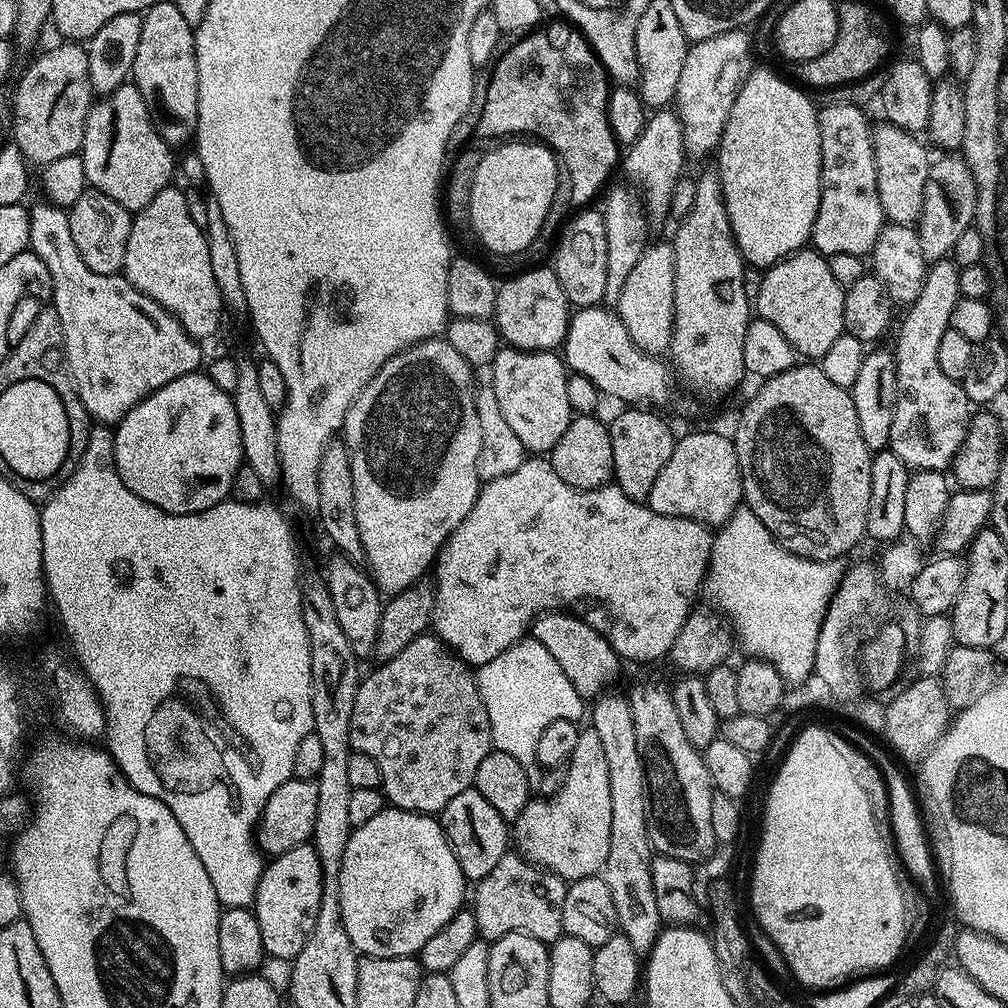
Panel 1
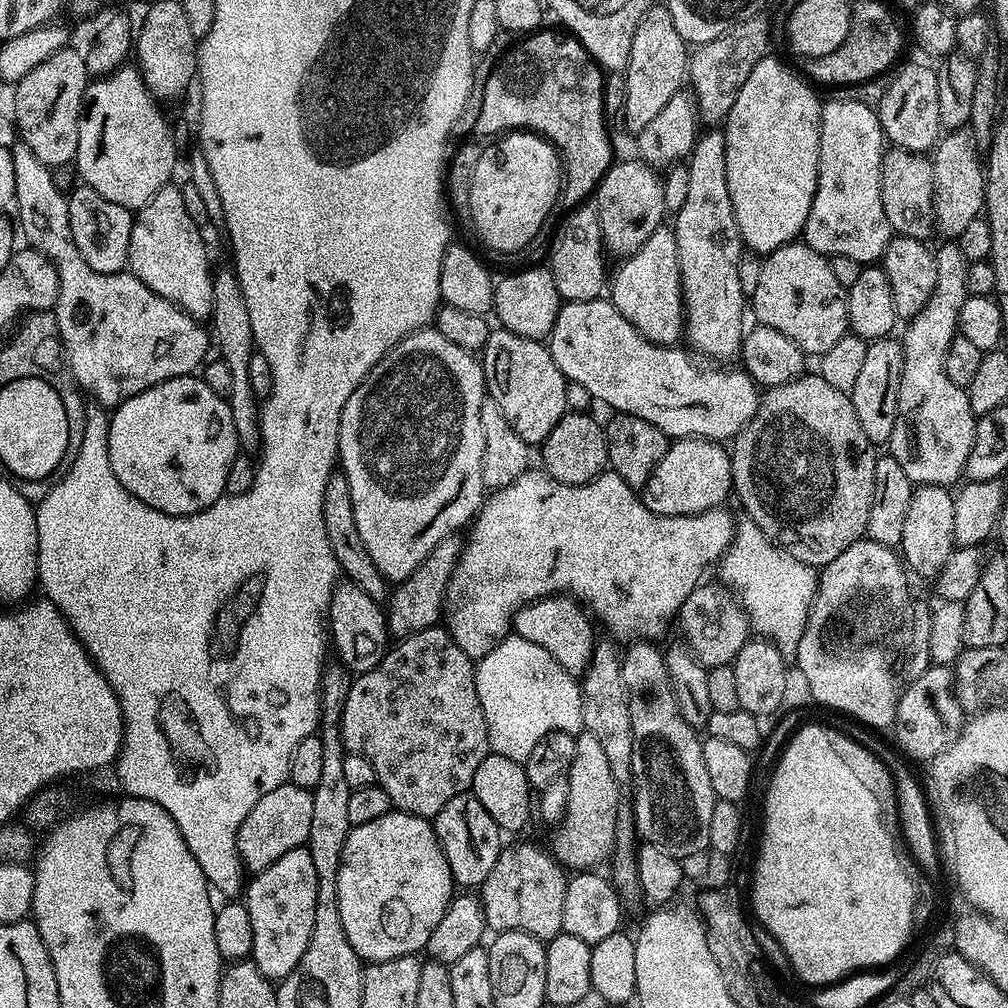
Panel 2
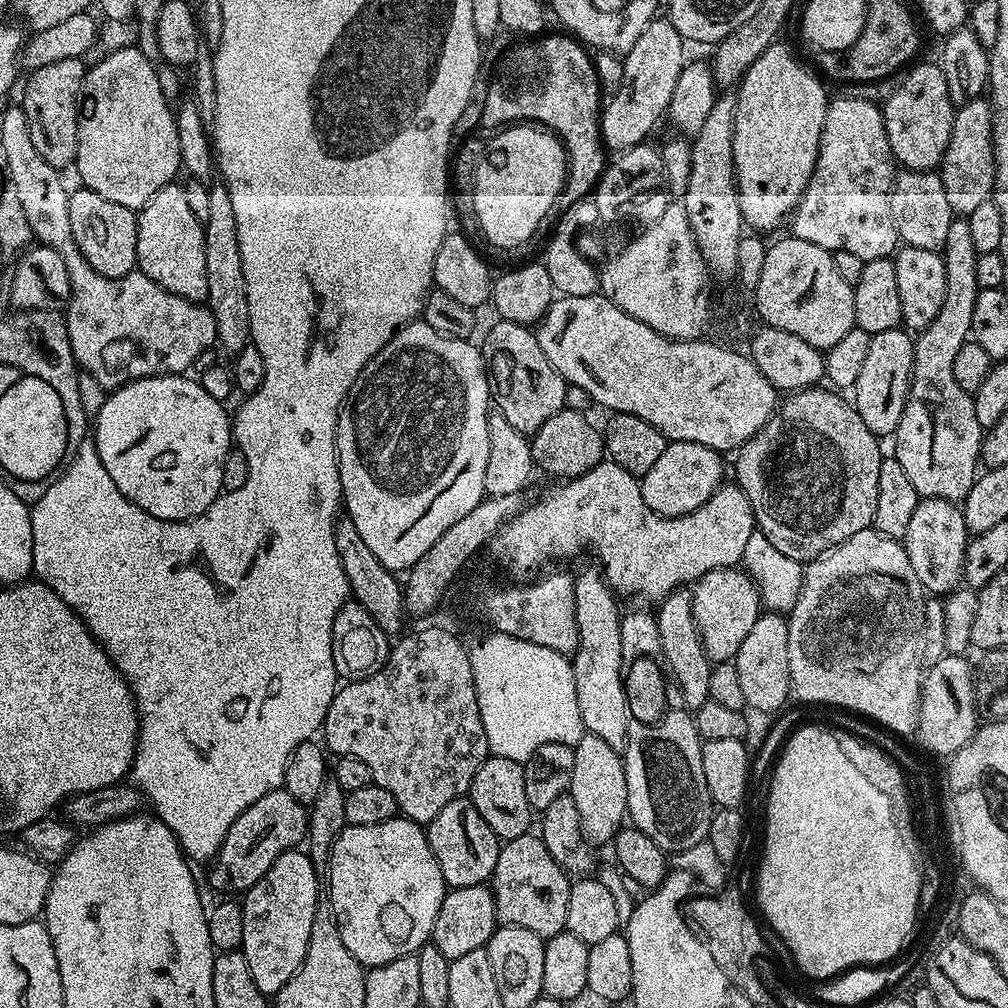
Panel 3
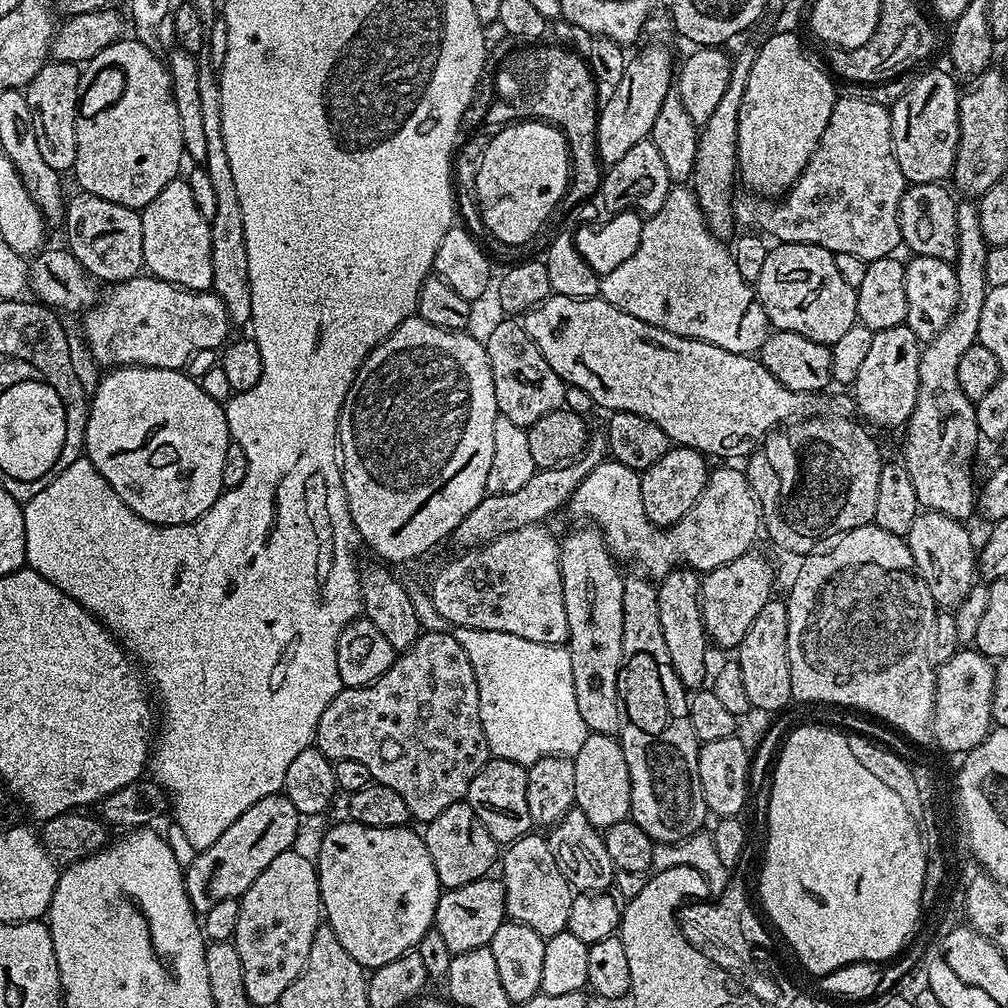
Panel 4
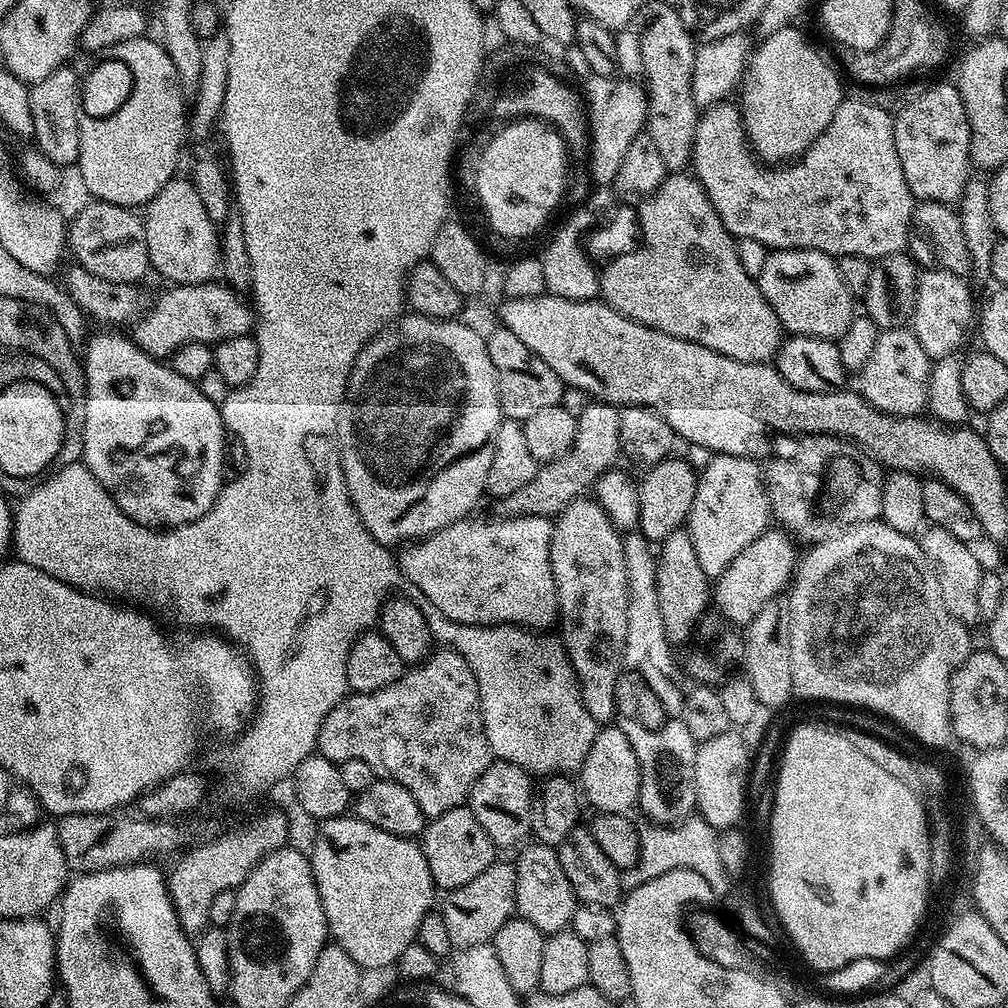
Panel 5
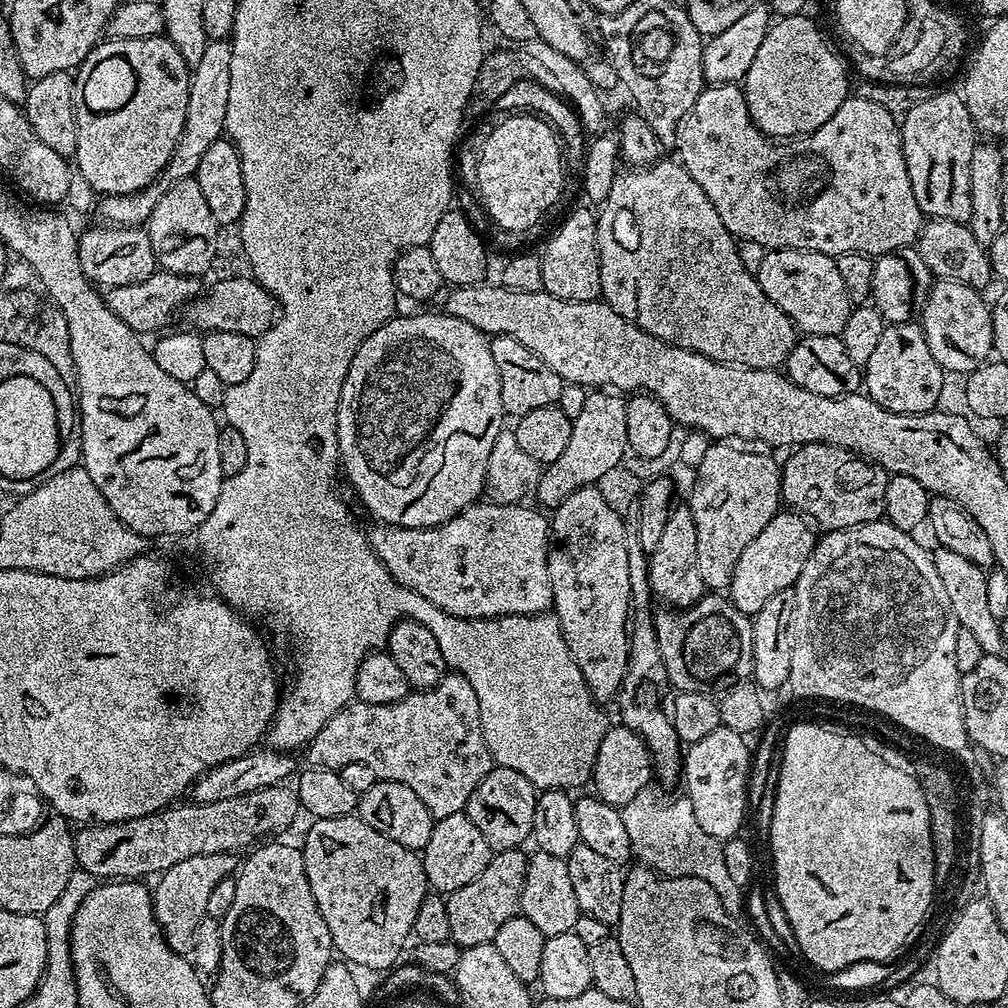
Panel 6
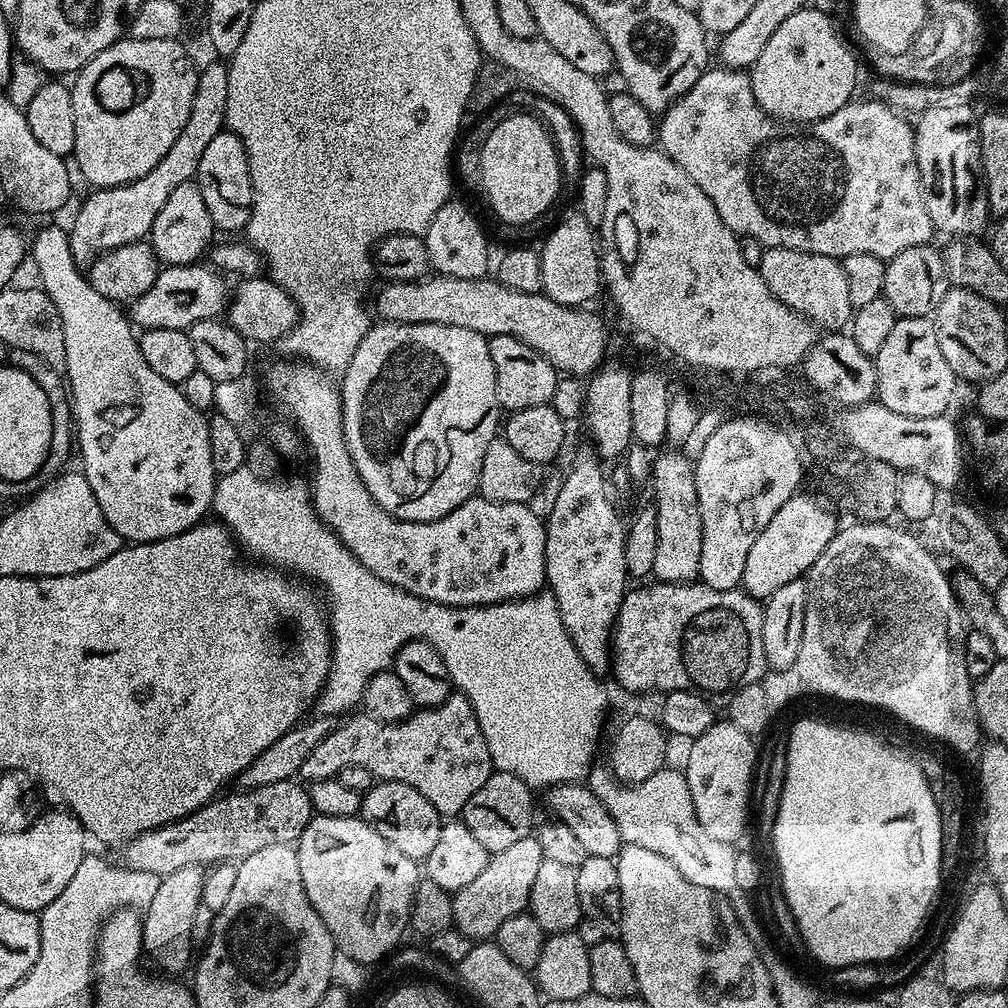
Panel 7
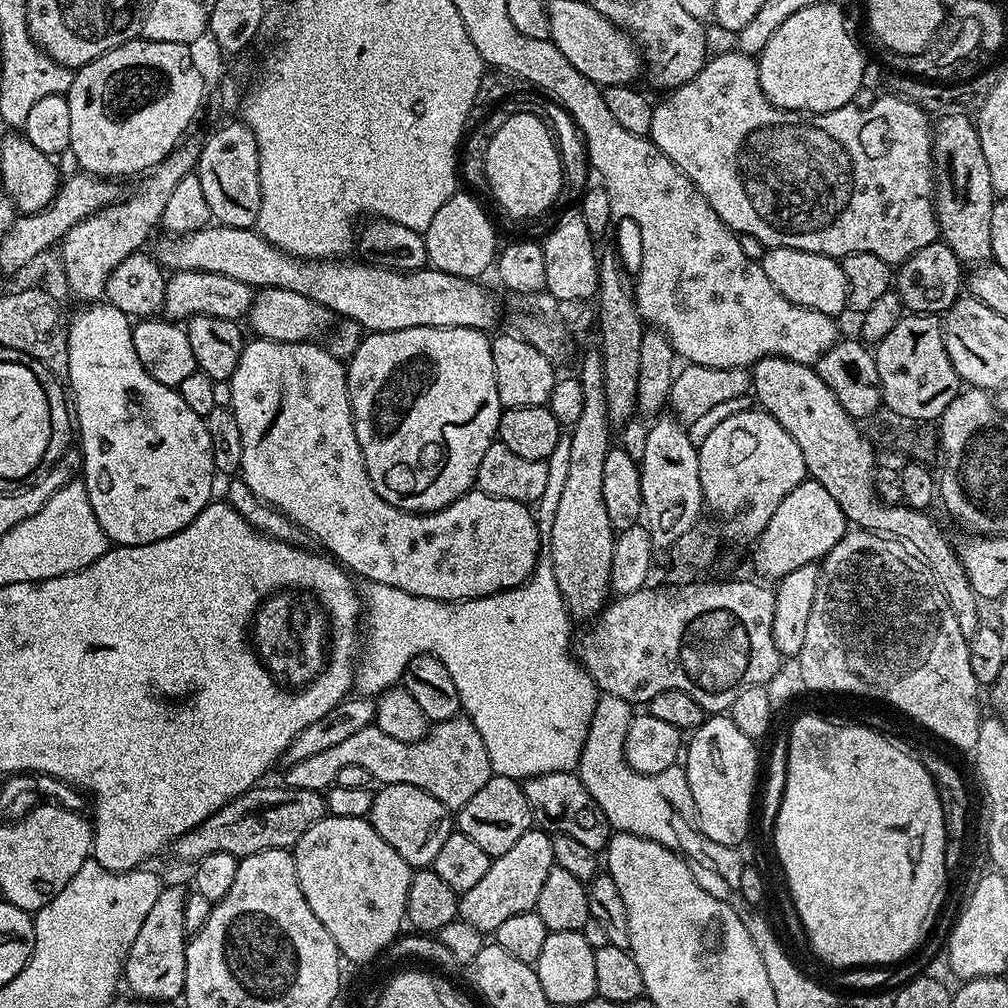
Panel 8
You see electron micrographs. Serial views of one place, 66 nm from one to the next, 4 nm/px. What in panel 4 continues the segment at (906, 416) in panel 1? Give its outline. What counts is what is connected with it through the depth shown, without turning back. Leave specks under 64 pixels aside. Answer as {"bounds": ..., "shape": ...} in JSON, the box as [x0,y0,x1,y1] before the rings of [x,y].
{"bounds":[902,198,988,522],"shape":[[[964,198],[956,205],[958,218],[958,254],[954,261],[958,278],[958,302],[956,303],[950,322],[933,340],[923,345],[918,366],[918,402],[914,402],[914,414],[903,429],[904,457],[902,463],[910,474],[910,482],[914,482],[914,494],[918,494],[921,509],[946,514],[961,522],[978,512],[978,484],[972,481],[972,455],[976,452],[976,443],[982,437],[976,421],[976,405],[962,392],[958,382],[958,362],[962,354],[977,343],[978,321],[982,314],[982,302],[986,302],[988,283],[986,282],[986,258],[988,243],[984,237],[984,227],[980,221],[980,209],[971,199]]]}

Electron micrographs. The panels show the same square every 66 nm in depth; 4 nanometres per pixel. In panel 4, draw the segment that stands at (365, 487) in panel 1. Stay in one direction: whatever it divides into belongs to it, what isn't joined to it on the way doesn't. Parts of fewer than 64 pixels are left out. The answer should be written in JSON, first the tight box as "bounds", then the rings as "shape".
{"bounds":[338,314,498,564],"shape":[[[413,314],[402,321],[385,340],[365,358],[360,369],[356,371],[354,382],[344,399],[340,411],[340,427],[338,429],[338,452],[342,457],[344,489],[348,499],[350,518],[356,527],[356,535],[377,552],[384,562],[393,560],[400,564],[403,560],[416,560],[423,552],[428,552],[439,540],[447,541],[453,530],[482,502],[486,495],[486,473],[490,470],[490,458],[494,458],[494,422],[498,415],[496,395],[494,394],[494,378],[492,377],[492,361],[488,358],[487,347],[480,344],[467,331],[451,332],[438,326],[430,326],[419,314]]]}

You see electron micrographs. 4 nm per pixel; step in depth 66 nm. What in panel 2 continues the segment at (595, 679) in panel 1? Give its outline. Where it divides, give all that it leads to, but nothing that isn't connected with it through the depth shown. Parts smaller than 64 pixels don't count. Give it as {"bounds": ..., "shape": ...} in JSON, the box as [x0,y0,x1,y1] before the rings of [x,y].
{"bounds":[512,594,598,678],"shape":[[[567,594],[544,596],[541,600],[535,600],[533,604],[520,608],[512,619],[515,635],[545,648],[564,669],[577,678],[583,677],[588,669],[592,651],[598,643],[598,635],[592,630],[591,623],[593,621],[585,605],[575,596]]]}

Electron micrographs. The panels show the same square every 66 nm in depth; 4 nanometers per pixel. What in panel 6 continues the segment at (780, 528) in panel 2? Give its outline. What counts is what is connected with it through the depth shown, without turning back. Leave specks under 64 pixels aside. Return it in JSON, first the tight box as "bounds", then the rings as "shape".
{"bounds":[780,444,890,532],"shape":[[[802,444],[793,452],[796,453],[788,461],[783,461],[780,477],[780,494],[789,509],[799,512],[813,525],[821,524],[824,527],[822,529],[828,532],[869,524],[884,516],[886,486],[890,475],[886,469],[877,467],[850,449],[839,448],[833,444]]]}

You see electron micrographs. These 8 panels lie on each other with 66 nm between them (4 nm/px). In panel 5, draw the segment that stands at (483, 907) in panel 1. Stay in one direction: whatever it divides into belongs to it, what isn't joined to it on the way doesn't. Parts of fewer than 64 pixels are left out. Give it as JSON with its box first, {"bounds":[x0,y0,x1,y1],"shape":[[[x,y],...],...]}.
{"bounds":[514,842,578,934],"shape":[[[532,842],[521,847],[519,852],[520,857],[515,857],[514,860],[516,865],[515,915],[521,920],[530,922],[530,926],[545,934],[565,931],[572,923],[572,915],[578,907],[578,901],[569,880],[566,879],[566,873],[558,862],[556,848]]]}

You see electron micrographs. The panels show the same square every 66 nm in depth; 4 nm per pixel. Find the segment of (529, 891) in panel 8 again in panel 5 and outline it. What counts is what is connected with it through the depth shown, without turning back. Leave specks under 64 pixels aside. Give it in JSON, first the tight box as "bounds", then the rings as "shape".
{"bounds":[442,862,516,949],"shape":[[[493,862],[478,874],[478,878],[466,882],[466,886],[451,889],[445,895],[448,897],[444,900],[442,915],[453,949],[495,941],[498,930],[502,930],[507,920],[513,919],[516,911],[516,865],[500,863]]]}

